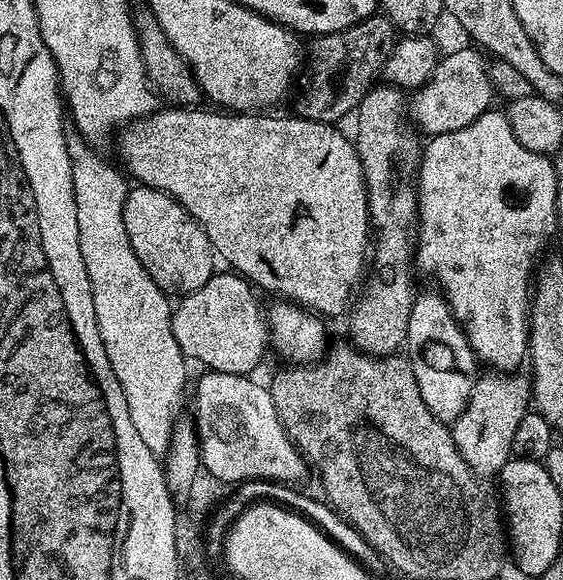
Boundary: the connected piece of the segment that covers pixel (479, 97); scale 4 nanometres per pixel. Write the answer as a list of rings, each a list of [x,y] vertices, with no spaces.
[[[472,49],[453,50],[446,58],[444,55],[428,82],[412,95],[411,118],[422,135],[459,132],[459,128],[467,128],[467,124],[479,120],[479,116],[494,105],[495,87],[490,63],[480,49]]]

